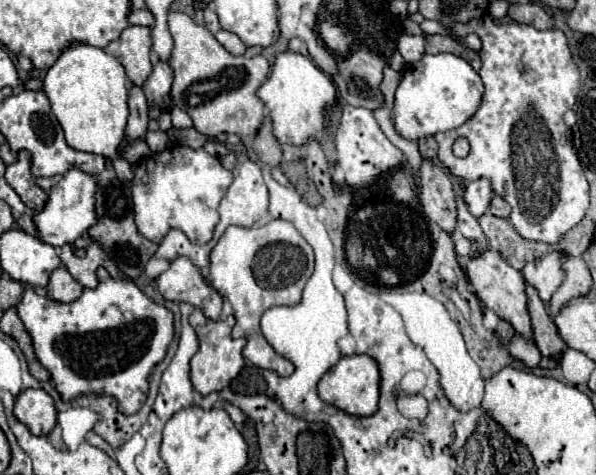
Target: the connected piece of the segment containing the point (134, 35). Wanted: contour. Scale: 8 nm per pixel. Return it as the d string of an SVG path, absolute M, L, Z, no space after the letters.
M127 26L121 36L103 50L121 62L133 86L143 86L151 74L151 28Z

